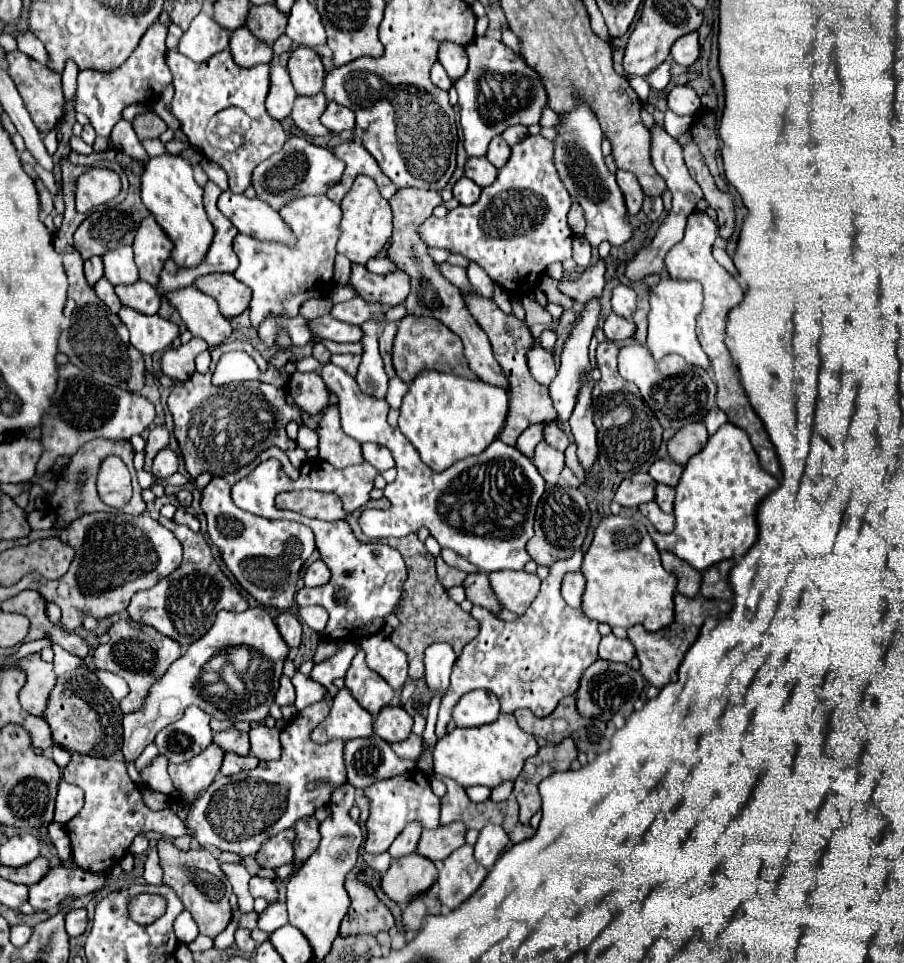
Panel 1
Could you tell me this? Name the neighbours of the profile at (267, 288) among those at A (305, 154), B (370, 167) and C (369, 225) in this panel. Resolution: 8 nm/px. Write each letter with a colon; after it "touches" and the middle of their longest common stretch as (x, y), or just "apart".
A: touches (300, 196)
B: touches (331, 200)
C: touches (337, 229)

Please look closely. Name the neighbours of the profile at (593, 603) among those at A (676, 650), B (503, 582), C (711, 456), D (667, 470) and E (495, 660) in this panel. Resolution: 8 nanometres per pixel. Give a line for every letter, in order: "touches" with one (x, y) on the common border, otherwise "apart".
A: touches (660, 629)
B: apart
C: touches (645, 527)
D: apart
E: touches (589, 616)

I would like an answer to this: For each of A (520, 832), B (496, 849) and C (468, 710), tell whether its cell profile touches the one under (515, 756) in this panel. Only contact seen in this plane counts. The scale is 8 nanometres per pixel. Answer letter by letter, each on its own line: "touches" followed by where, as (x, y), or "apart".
A: touches (454, 780)
B: apart
C: touches (479, 726)

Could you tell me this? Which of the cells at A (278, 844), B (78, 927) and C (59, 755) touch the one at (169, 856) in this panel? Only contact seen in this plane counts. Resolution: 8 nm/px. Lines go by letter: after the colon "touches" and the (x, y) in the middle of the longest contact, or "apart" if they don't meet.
A: apart
B: apart
C: apart

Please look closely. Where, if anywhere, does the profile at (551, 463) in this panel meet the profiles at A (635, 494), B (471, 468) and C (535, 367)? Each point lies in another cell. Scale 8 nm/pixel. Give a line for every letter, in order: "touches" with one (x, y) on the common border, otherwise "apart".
A: apart
B: touches (538, 471)
C: apart

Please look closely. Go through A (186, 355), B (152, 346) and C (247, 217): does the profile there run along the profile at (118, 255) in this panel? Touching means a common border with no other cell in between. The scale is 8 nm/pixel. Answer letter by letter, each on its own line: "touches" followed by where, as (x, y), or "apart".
A: apart
B: apart
C: apart

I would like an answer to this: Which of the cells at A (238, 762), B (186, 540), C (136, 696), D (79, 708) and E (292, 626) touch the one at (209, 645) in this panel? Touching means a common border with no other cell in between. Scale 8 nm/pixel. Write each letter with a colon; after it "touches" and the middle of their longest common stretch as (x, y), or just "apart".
A: apart
B: touches (213, 622)
C: touches (153, 684)
D: touches (122, 739)
E: touches (280, 635)

